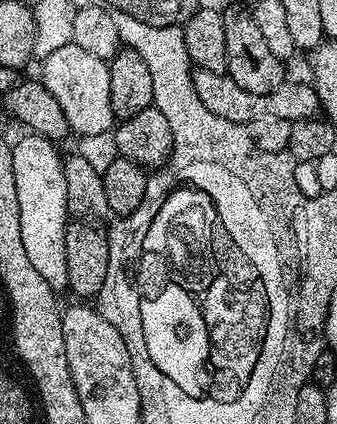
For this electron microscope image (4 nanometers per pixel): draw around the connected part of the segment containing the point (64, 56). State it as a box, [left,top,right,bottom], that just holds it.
[41,44,117,139]

